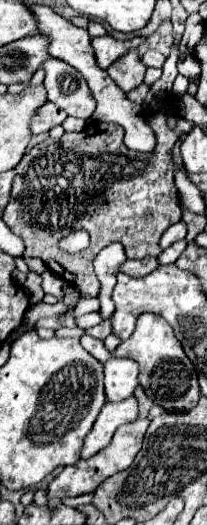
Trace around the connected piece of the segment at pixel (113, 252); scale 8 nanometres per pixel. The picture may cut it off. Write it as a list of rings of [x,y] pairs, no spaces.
[[[119,241],[103,247],[99,251],[99,255],[95,257],[95,273],[97,273],[99,281],[101,281],[99,301],[101,301],[101,315],[103,315],[103,319],[107,319],[113,313],[113,309],[115,309],[115,305],[111,303],[111,291],[115,287],[115,275],[119,271],[119,265],[125,259],[127,259],[125,247]]]

